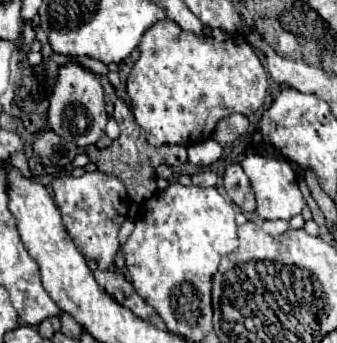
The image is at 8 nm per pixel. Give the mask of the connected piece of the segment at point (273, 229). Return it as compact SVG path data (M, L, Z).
M266 220L266 222L262 224L262 228L264 228L264 232L268 232L270 236L280 236L282 232L288 230L288 222L284 222L284 220Z

